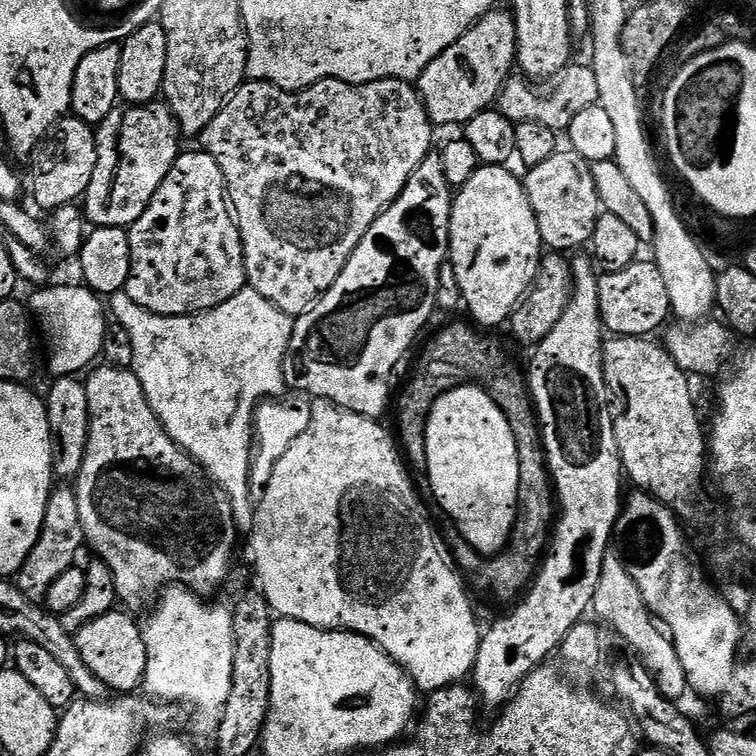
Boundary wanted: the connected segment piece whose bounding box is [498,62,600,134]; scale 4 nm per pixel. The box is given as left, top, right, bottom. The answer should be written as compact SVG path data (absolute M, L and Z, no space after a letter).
M573 62L569 64L552 86L553 88L549 92L543 92L540 89L543 87L534 86L533 81L523 75L513 74L509 76L504 83L504 89L500 91L498 110L503 116L514 121L516 125L533 120L542 122L542 126L550 126L557 134L560 134L568 129L570 122L574 122L574 117L581 110L587 110L588 107L600 102L598 78L587 63Z

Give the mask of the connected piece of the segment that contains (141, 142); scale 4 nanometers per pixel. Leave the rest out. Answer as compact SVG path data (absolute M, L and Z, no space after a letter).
M163 102L151 104L130 104L118 106L95 129L96 145L98 146L98 166L94 166L94 178L90 178L90 186L82 198L84 219L89 225L97 228L132 227L138 218L150 206L150 198L162 186L162 178L170 174L170 166L180 157L182 151L182 133L174 114Z

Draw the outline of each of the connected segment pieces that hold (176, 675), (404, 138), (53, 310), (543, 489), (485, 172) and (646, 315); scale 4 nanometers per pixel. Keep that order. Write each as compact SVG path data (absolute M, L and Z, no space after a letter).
M168 586L155 601L156 609L148 621L143 621L142 631L146 642L146 674L143 691L151 699L166 704L178 704L190 712L190 728L196 736L215 737L222 722L234 674L234 626L232 608L220 604L207 604L205 597L191 588Z
M386 78L365 84L347 84L344 80L320 80L308 88L301 88L299 92L279 88L269 80L248 80L241 84L240 89L228 99L226 106L222 106L220 113L210 122L210 126L202 130L198 144L201 149L209 152L214 162L218 162L218 170L222 170L224 190L236 218L236 225L240 228L247 287L258 290L258 294L262 294L266 302L278 306L278 310L288 316L295 318L304 315L316 301L323 298L330 286L334 286L334 282L338 282L338 274L342 274L350 254L354 254L366 230L370 230L376 219L396 201L398 194L402 194L406 182L410 182L410 174L414 174L414 170L418 170L418 166L433 151L432 131L434 125L426 114L419 87L406 80Z
M60 284L57 288L52 287L37 287L33 291L36 293L26 300L26 304L39 331L41 328L48 339L48 368L52 371L51 375L74 376L83 373L83 368L91 369L101 359L102 338L109 325L109 321L104 320L106 308L100 305L101 297L87 286L75 288L72 284Z
M471 323L468 324L452 324L449 328L442 329L425 346L408 385L401 392L399 389L398 399L394 404L396 424L400 427L398 444L411 471L427 473L426 426L434 410L434 402L438 402L442 394L452 388L459 388L461 384L475 384L488 392L492 401L504 411L512 428L528 428L528 468L524 468L524 480L528 480L528 520L524 520L524 524L516 524L508 547L499 553L498 558L482 558L481 552L470 546L470 542L466 542L455 524L448 522L442 528L443 543L455 567L466 577L467 583L480 592L489 592L496 600L515 601L531 585L542 557L549 551L554 521L558 516L558 500L554 495L552 473L548 470L544 434L525 373L516 369L515 362L506 353L500 352L499 346L490 337L479 336L475 332L477 329Z
M482 166L474 178L466 182L466 186L459 188L452 201L448 239L450 262L454 266L454 274L458 274L463 307L468 307L469 314L473 316L471 319L477 325L485 324L488 328L496 328L503 320L505 323L511 317L535 282L542 259L542 245L534 210L530 210L521 177L508 171L512 170L504 166Z
M636 259L633 264L626 266L626 270L605 272L600 276L598 282L600 317L604 319L605 329L612 336L648 338L656 334L652 332L659 333L669 323L672 312L670 290L666 290L662 270L658 270L658 266L651 259L644 259Z

